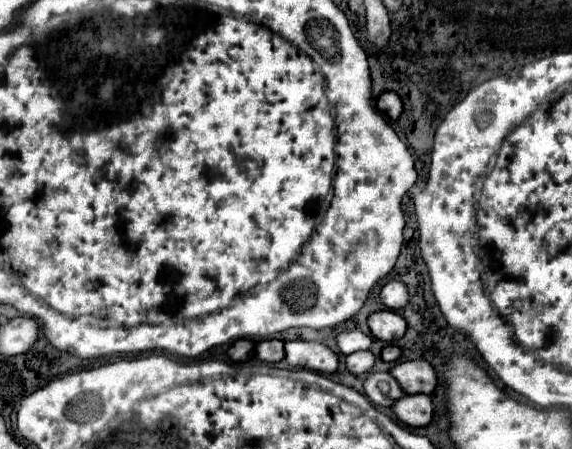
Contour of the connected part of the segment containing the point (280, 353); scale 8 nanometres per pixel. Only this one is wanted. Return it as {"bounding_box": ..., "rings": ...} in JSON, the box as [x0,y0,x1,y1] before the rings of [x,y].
{"bounding_box":[257,339,285,363],"rings":[[[271,339],[271,341],[259,341],[257,343],[257,359],[265,363],[277,363],[285,359],[285,345],[283,341]]]}

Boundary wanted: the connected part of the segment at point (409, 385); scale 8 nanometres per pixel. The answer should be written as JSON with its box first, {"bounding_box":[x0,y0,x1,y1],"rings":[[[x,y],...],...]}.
{"bounding_box":[391,359,437,395],"rings":[[[415,359],[415,361],[405,361],[405,363],[397,363],[391,369],[391,375],[399,381],[401,389],[409,395],[417,395],[417,393],[433,393],[437,387],[437,375],[435,369],[431,367],[429,361],[425,359]]]}

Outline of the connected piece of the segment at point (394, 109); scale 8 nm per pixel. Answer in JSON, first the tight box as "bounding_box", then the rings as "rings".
{"bounding_box":[377,93,401,121],"rings":[[[383,93],[379,99],[377,99],[377,109],[381,113],[385,113],[391,121],[397,121],[401,117],[401,99],[395,95],[395,93]]]}

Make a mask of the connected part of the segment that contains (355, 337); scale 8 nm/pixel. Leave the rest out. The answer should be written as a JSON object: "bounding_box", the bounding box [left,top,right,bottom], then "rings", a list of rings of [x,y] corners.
{"bounding_box":[337,331,371,355],"rings":[[[345,331],[337,337],[337,345],[341,349],[341,353],[345,355],[351,355],[355,351],[361,351],[361,349],[369,349],[371,345],[371,339],[361,333],[361,331]]]}

